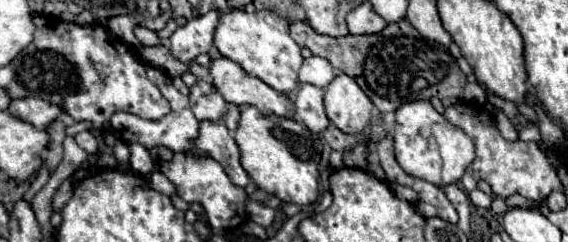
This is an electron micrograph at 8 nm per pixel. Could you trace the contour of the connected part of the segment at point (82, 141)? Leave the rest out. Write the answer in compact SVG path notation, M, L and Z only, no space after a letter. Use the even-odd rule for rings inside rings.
M81 131L81 133L77 133L75 135L75 141L77 141L77 145L79 147L83 147L87 153L97 153L99 151L99 141L97 141L97 137L91 133L91 131Z

